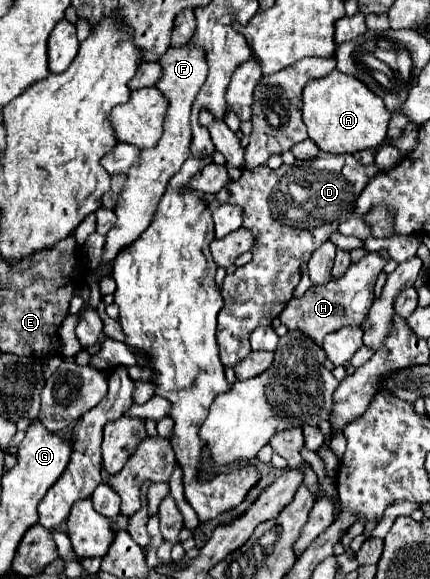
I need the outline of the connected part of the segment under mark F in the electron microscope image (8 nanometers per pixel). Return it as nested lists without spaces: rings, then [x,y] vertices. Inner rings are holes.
[[[182,45],[182,47],[170,47],[168,53],[160,57],[160,67],[162,67],[162,77],[156,83],[156,89],[164,95],[168,101],[168,109],[164,113],[164,123],[162,123],[162,137],[152,149],[142,149],[136,165],[132,165],[126,173],[126,183],[124,189],[116,201],[114,213],[116,213],[116,223],[106,235],[104,243],[104,253],[100,261],[100,271],[104,275],[110,275],[108,265],[116,259],[116,255],[132,245],[146,229],[148,223],[152,221],[152,215],[160,203],[160,197],[164,195],[164,189],[168,185],[168,179],[172,173],[178,173],[182,163],[188,159],[190,153],[190,107],[194,103],[196,93],[206,81],[206,61],[204,61],[204,51],[202,47],[196,45]]]

